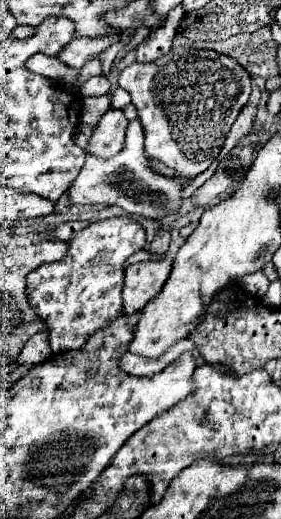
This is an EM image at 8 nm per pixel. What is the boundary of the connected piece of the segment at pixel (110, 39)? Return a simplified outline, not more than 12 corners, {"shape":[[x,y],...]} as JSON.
{"shape":[[116,35],[74,37],[56,57],[74,69],[92,61]]}

